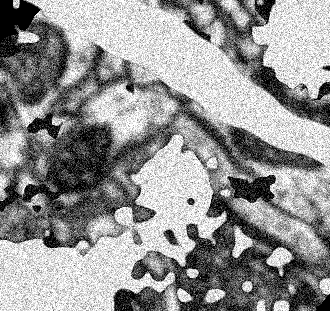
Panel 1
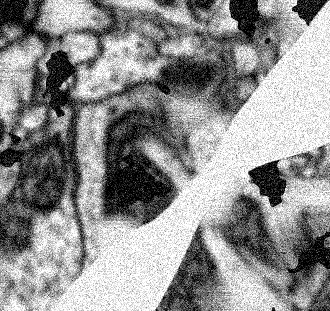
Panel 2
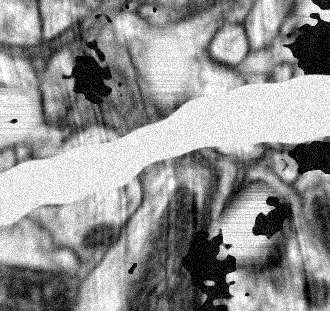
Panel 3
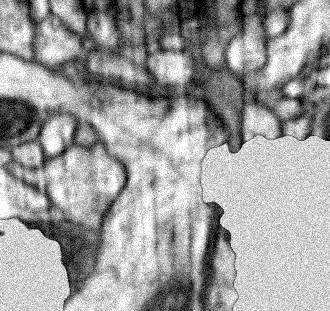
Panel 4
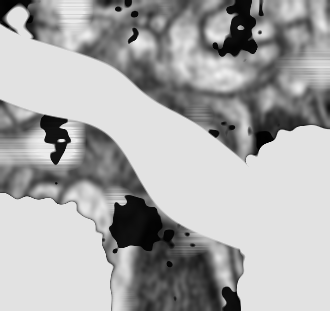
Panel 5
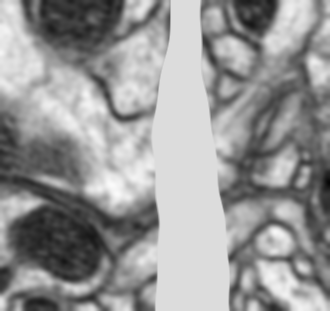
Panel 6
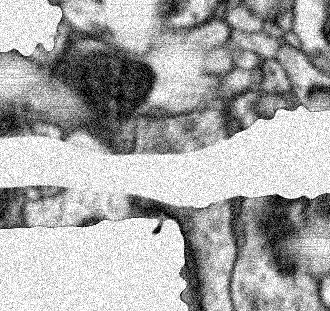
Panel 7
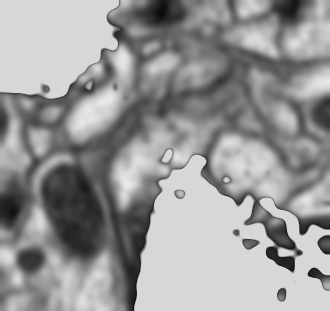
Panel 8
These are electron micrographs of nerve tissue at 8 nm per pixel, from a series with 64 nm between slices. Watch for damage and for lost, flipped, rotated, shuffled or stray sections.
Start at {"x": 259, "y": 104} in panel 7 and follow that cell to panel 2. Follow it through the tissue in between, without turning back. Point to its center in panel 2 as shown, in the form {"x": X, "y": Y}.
{"x": 34, "y": 119}

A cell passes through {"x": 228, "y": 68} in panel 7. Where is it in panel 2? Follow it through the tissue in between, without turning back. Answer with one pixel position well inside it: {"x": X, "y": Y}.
{"x": 79, "y": 48}

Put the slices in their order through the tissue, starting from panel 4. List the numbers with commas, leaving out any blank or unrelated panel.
4, 6, 8, 3, 5, 2, 1, 7

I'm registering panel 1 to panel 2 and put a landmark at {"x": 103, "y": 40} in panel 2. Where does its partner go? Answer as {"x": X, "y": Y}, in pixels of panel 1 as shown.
{"x": 124, "y": 75}

